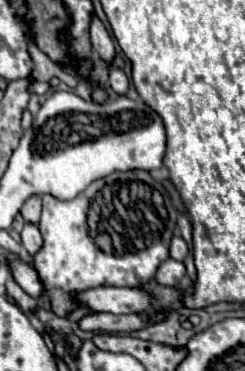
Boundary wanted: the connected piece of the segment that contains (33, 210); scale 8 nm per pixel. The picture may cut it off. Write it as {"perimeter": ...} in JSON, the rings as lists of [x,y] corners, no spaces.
{"perimeter":[[[37,196],[29,198],[29,202],[25,202],[25,206],[21,208],[21,216],[29,224],[39,224],[39,218],[41,218],[41,198],[37,198]]]}

